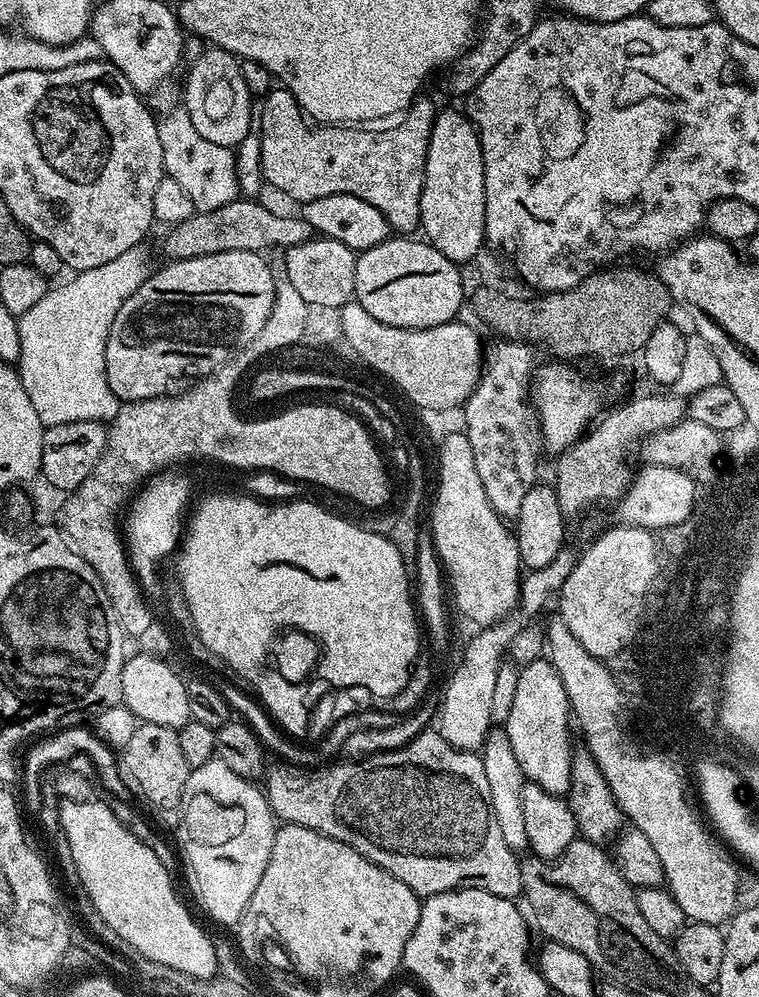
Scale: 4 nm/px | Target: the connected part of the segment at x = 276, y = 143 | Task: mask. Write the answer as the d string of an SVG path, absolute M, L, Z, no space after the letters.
M282 86L273 87L263 97L258 108L258 132L260 128L260 168L264 176L284 196L307 202L314 198L326 198L326 194L354 194L375 206L386 218L396 234L412 234L420 228L420 203L422 182L426 170L426 150L430 142L430 130L434 126L437 105L425 98L412 101L411 108L403 113L404 120L395 121L396 128L384 128L381 132L363 132L360 126L313 126L298 106L294 94Z

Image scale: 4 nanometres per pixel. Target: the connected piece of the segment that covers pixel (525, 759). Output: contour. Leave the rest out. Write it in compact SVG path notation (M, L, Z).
M541 658L519 669L518 686L509 720L503 730L510 738L510 750L522 766L525 781L542 786L555 796L567 797L572 791L572 736L568 733L570 709L562 678L546 658Z

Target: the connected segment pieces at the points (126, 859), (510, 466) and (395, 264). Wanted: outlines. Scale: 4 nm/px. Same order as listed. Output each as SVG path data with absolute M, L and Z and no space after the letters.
M67 807L64 811L64 823L71 837L73 855L70 864L76 867L80 875L80 884L88 895L94 911L118 934L124 944L131 941L137 944L137 957L162 962L162 966L170 966L174 970L182 970L182 974L190 974L194 978L211 980L217 975L215 952L217 945L196 925L188 908L176 897L176 888L172 885L169 865L158 862L149 846L144 846L130 830L122 829L109 812L102 807Z
M498 338L490 346L485 347L485 364L479 382L462 406L464 412L464 433L473 451L478 478L482 478L482 490L486 490L486 498L490 498L490 506L505 522L515 522L518 510L522 510L522 498L526 498L526 490L538 483L538 458L542 456L539 419L531 405L530 383L534 376L536 361L535 349L517 340Z
M389 238L378 246L359 253L356 257L356 294L355 303L370 314L370 318L378 318L386 326L395 328L433 328L443 324L451 324L457 319L460 307L466 304L466 288L460 277L461 269L446 254L438 254L434 246L417 238Z

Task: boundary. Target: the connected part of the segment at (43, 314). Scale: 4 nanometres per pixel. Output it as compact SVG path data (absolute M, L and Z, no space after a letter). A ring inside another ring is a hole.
M144 246L131 248L126 250L126 254L118 254L118 258L105 262L103 266L75 273L71 277L73 280L57 288L56 285L49 287L46 295L38 298L38 302L34 302L26 314L18 317L22 338L18 371L22 390L26 390L45 428L87 420L110 422L114 414L118 414L122 402L114 390L110 390L110 382L106 382L106 338L110 322L114 322L114 314L118 314L122 302L130 298L130 294L134 294L134 290L138 290L138 286L142 286L142 282L146 282L154 271L152 256L146 249Z

